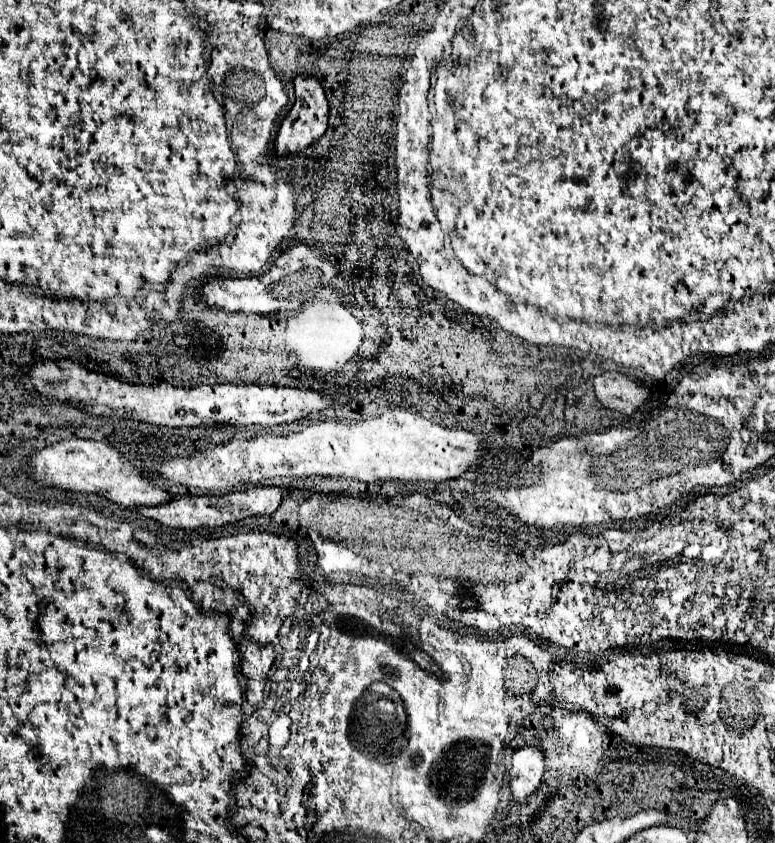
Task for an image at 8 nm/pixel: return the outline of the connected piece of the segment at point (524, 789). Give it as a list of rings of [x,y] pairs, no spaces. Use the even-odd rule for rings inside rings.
[[[523,746],[513,754],[513,766],[511,766],[511,792],[517,802],[525,802],[529,794],[537,790],[537,786],[543,780],[545,762],[543,752],[539,746]]]

